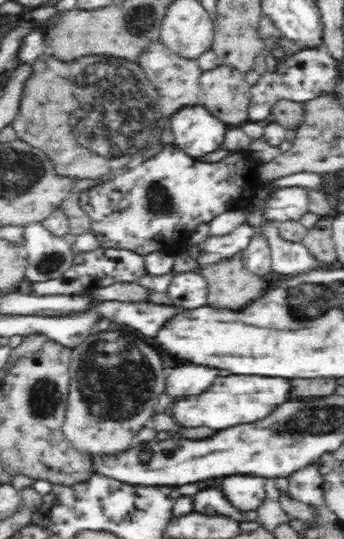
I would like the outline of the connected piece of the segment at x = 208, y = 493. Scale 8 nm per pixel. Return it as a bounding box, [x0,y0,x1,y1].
[192,488,244,523]

